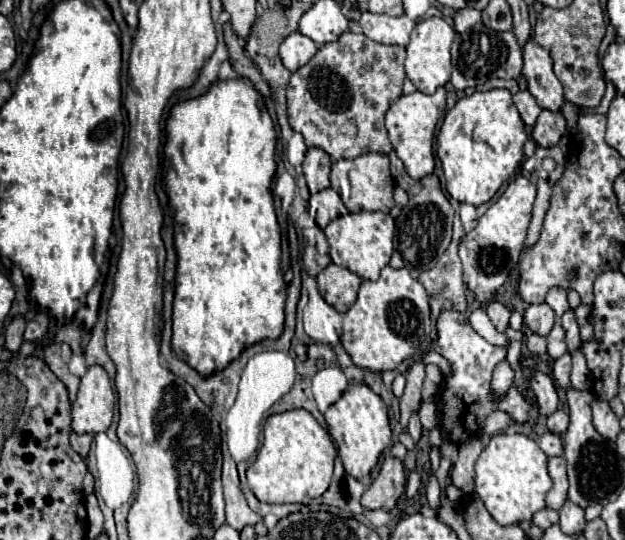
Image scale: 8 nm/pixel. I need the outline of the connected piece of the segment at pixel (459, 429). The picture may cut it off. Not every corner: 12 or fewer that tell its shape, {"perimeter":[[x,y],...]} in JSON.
{"perimeter":[[457,309],[437,319],[435,351],[451,365],[439,425],[461,445],[485,417],[531,419],[527,399],[491,389],[507,345],[487,343]]}

